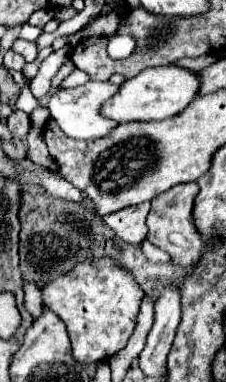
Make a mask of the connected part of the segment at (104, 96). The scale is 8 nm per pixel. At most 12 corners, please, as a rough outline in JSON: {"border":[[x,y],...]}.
{"border":[[118,85],[54,91],[50,115],[68,137],[100,139],[118,125],[100,105]]}

